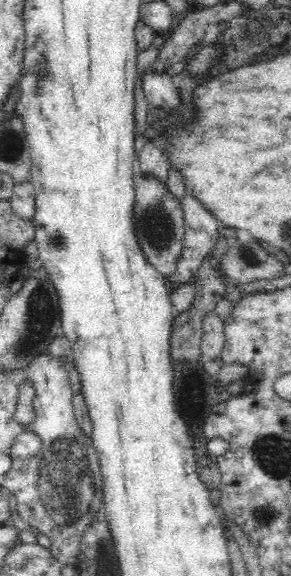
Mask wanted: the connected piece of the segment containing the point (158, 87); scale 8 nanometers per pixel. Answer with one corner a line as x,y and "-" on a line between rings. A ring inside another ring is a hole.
151,67
148,68
142,79
142,87
148,107
179,111
181,97
177,93
175,83
174,78
168,74
153,72

